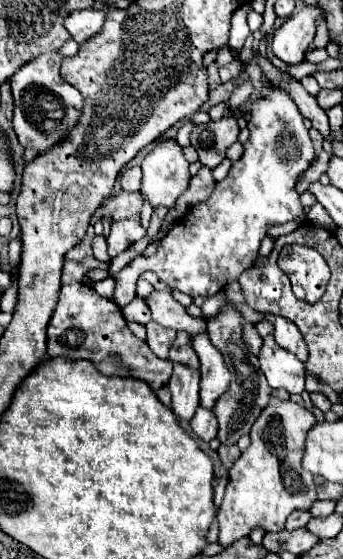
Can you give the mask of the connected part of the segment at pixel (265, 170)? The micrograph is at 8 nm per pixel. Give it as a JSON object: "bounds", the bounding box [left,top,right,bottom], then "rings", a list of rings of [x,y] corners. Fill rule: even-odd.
{"bounds":[114,86,314,308],"rings":[[[278,86],[250,108],[250,138],[244,154],[236,160],[228,176],[214,186],[206,202],[194,204],[174,228],[160,240],[158,250],[144,258],[138,256],[114,274],[114,302],[124,308],[136,297],[136,280],[144,270],[152,270],[160,280],[188,296],[210,296],[238,276],[256,260],[260,242],[270,224],[284,224],[302,214],[296,182],[314,160],[314,146],[294,100]]]}

